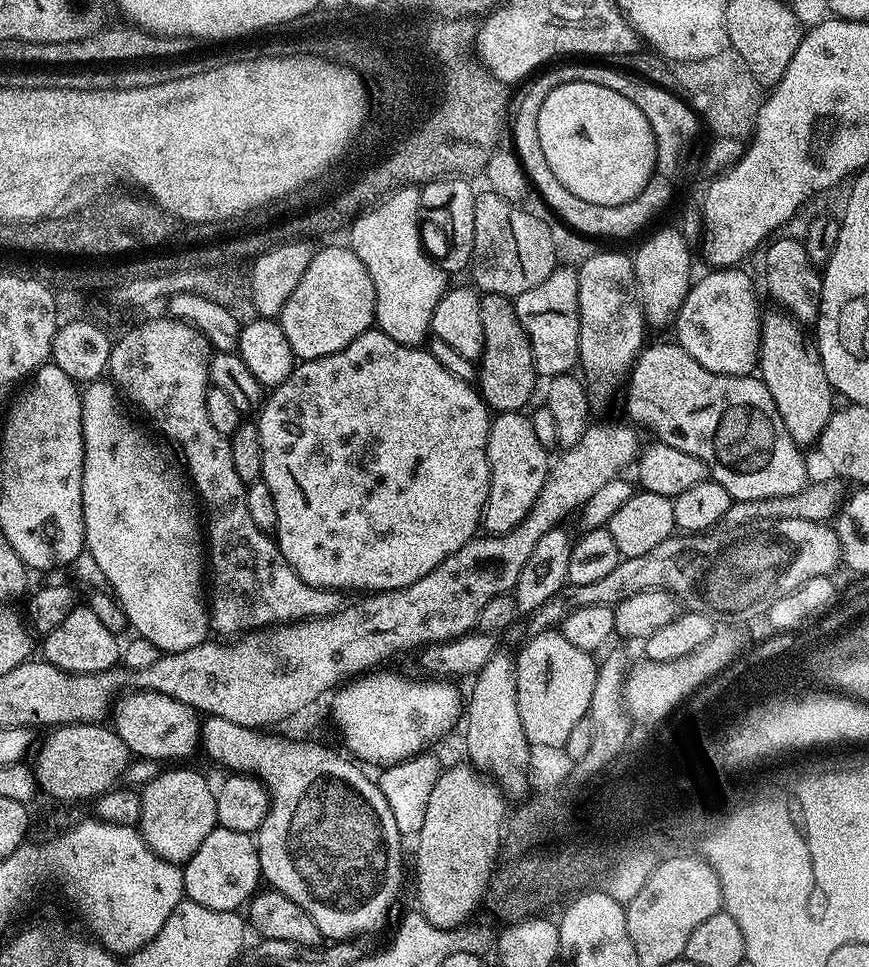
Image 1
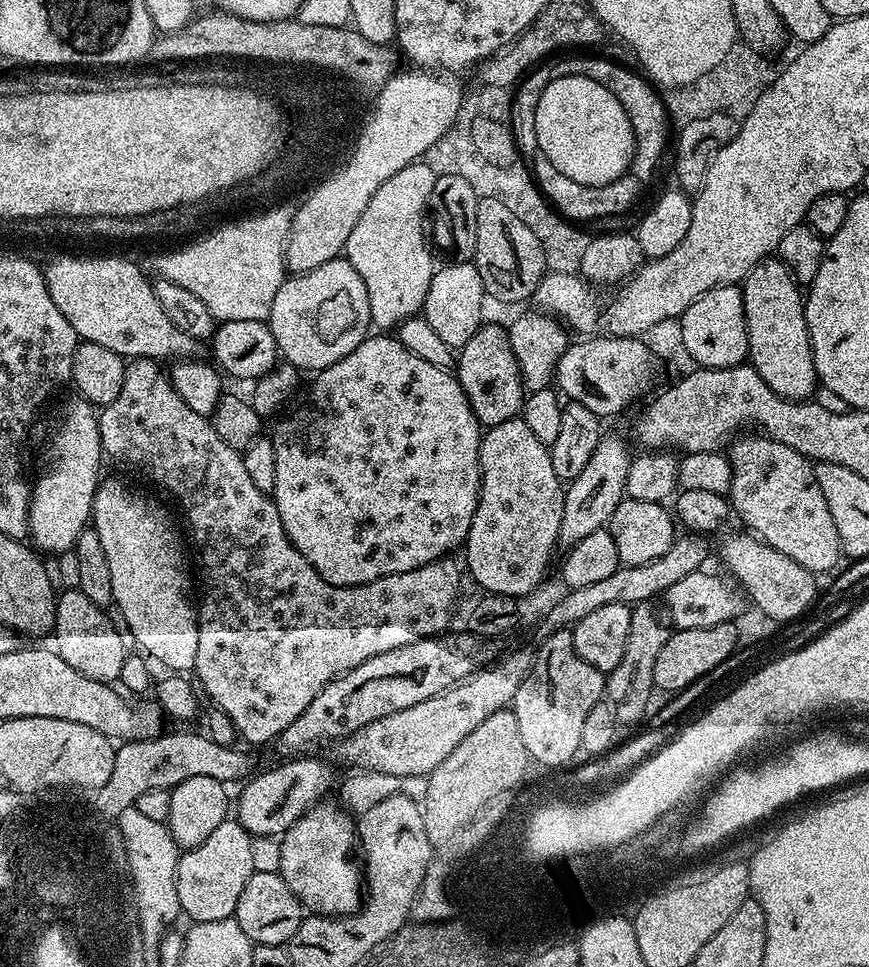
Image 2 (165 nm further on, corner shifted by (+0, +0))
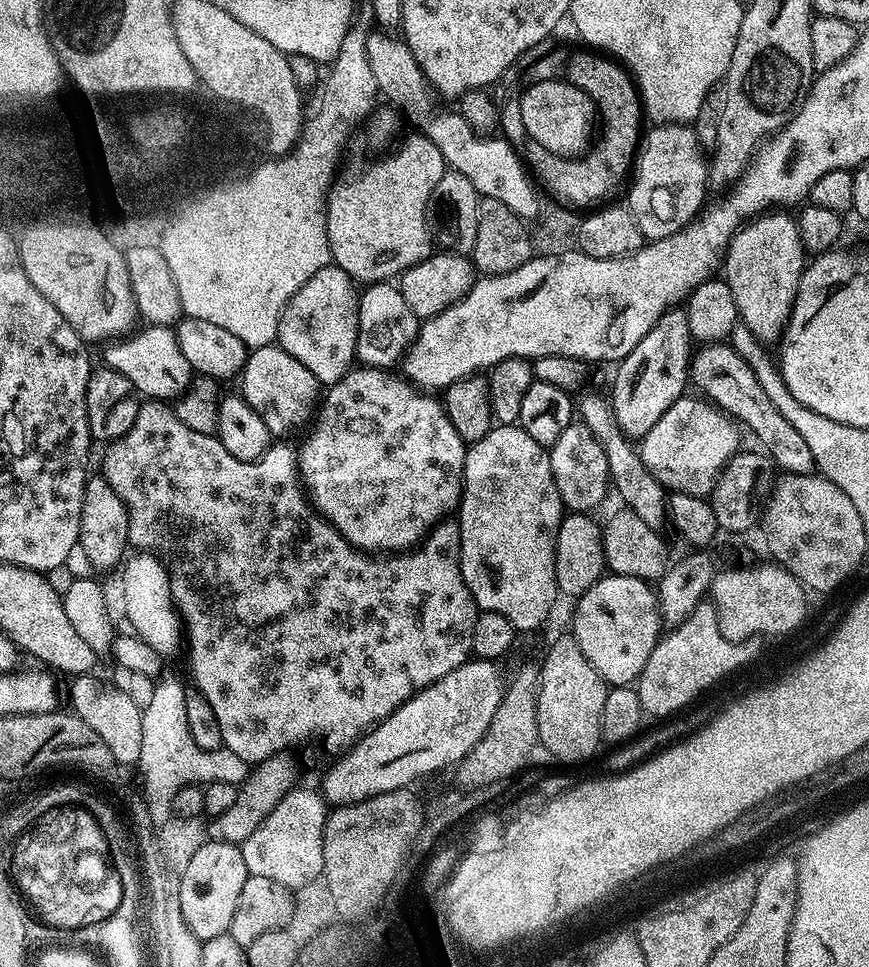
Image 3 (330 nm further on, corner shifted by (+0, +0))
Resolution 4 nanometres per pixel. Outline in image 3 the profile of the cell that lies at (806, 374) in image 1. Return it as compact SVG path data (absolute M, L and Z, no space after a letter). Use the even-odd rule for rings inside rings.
M776 210L748 221L728 243L728 252L722 265L722 279L730 286L730 294L734 294L734 306L739 323L748 327L754 338L765 346L775 345L783 337L794 306L794 298L798 294L800 275L806 267L806 253L800 241L796 221L791 215L784 215L788 214Z

